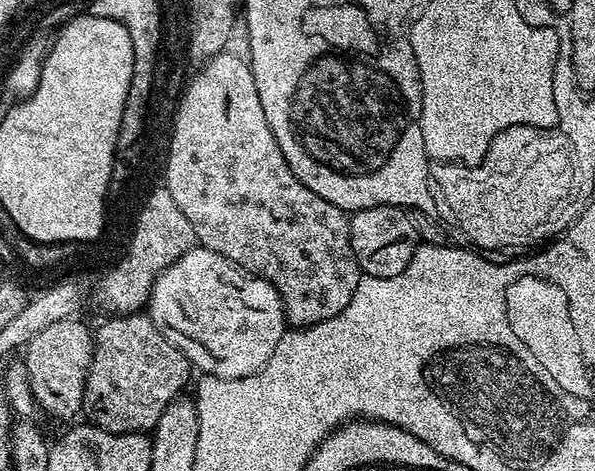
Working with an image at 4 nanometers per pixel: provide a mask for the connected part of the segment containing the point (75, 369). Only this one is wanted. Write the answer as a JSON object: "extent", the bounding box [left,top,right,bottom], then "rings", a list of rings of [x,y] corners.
{"extent":[23,318,94,420],"rings":[[[76,318],[73,321],[56,322],[55,325],[47,325],[35,337],[29,339],[29,344],[23,348],[23,362],[27,365],[27,377],[31,381],[31,393],[35,395],[35,401],[40,405],[42,412],[53,419],[76,420],[82,414],[83,393],[89,366],[93,360],[94,332],[89,331],[88,322]]]}

